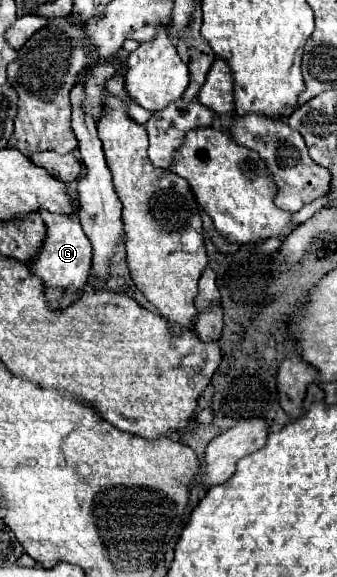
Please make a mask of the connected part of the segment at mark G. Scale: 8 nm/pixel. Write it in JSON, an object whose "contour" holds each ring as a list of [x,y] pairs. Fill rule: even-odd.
{"contour":[[[40,211],[40,215],[46,225],[46,237],[36,257],[32,257],[32,261],[28,263],[28,267],[32,275],[42,279],[48,307],[54,311],[60,311],[60,309],[66,309],[70,303],[74,303],[84,293],[84,287],[90,275],[90,265],[92,265],[92,247],[90,247],[88,237],[82,231],[76,211],[68,215]]]}

